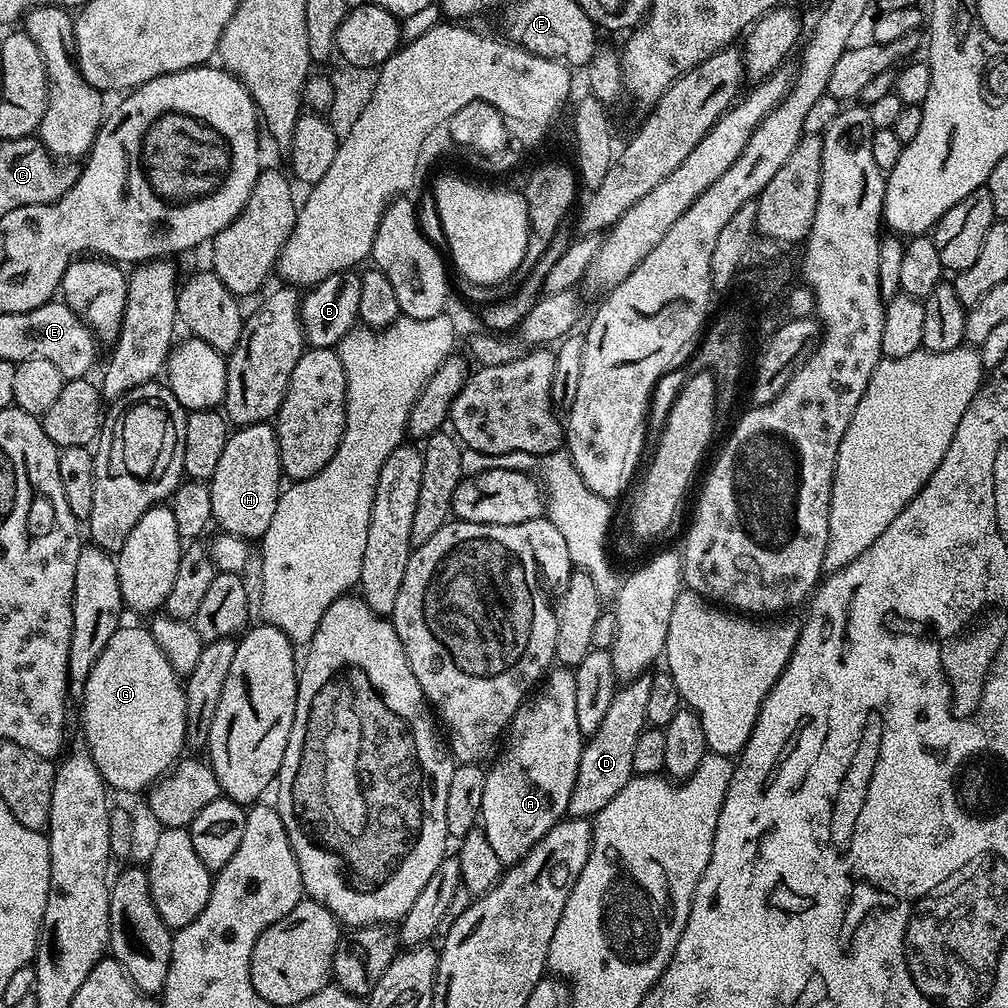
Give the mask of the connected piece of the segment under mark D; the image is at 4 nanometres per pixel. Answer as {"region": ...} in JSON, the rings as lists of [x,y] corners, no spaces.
{"region":[[[645,674],[617,687],[606,716],[593,736],[587,737],[578,762],[578,778],[570,794],[567,815],[572,818],[591,818],[626,786],[634,773],[634,745],[648,724],[646,706],[649,705],[652,676]]]}

